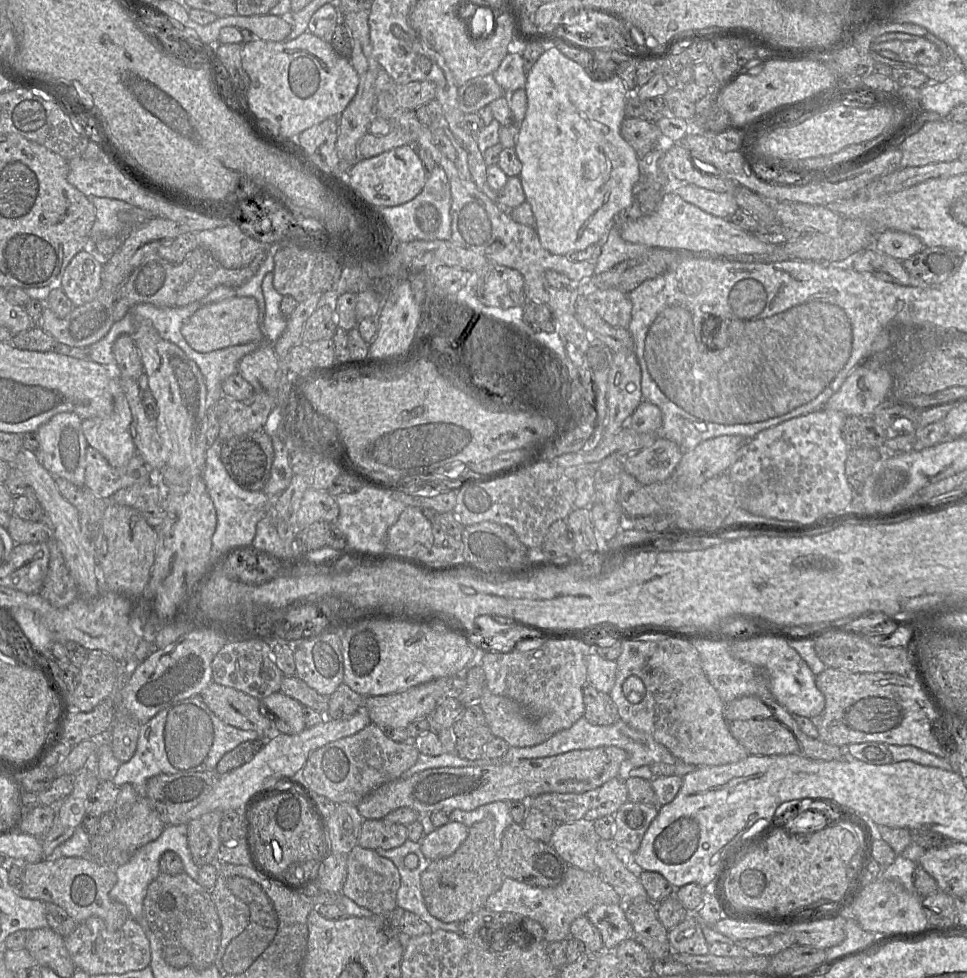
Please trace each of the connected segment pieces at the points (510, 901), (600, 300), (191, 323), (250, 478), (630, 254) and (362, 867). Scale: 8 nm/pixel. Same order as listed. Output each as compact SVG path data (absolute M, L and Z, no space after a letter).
M569 866L564 880L553 888L542 888L505 877L500 889L491 894L485 908L493 912L510 912L529 917L544 929L544 942L566 942L570 937L571 923L580 916L586 916L596 905L624 905L625 899L613 886L603 881L598 873L590 873Z
M615 288L597 289L587 294L587 300L611 326L628 327L632 316L632 303L628 293Z
M249 296L230 297L201 307L183 323L181 333L193 349L205 353L264 340L257 301Z
M263 428L220 441L221 461L230 477L243 489L261 491L274 459L272 437Z
M614 226L601 240L601 246L602 253L596 260L595 274L604 273L622 261L637 258L650 249L644 244L625 241L620 235L619 226Z
M358 844L347 855L347 877L341 894L353 900L357 905L372 911L376 915L387 916L396 907L397 891L400 887L400 873L388 858L380 856L375 850Z

